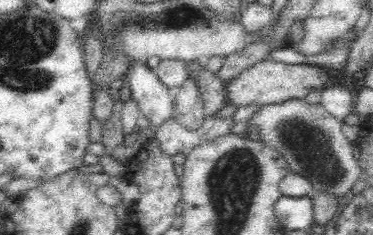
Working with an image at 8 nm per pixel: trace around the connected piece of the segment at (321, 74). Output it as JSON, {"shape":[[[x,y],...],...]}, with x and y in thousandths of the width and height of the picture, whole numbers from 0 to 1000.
{"shape":[[[694,260],[643,319],[606,349],[611,438],[633,455],[665,447],[756,443],[772,426],[810,426],[828,387],[890,362],[874,298],[839,272],[777,277],[756,260]]]}

